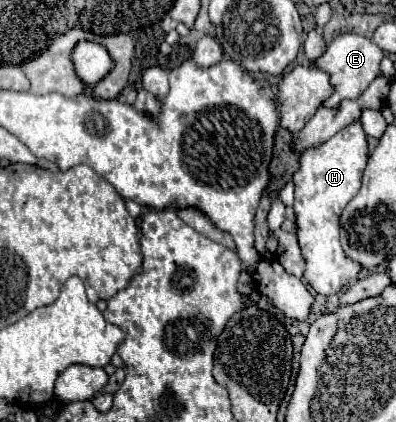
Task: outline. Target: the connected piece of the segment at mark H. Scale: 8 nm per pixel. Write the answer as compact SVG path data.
M360 123L344 127L328 141L302 151L300 167L294 173L292 181L296 187L294 193L294 213L296 213L296 227L298 227L298 243L306 261L304 269L304 283L308 283L316 293L330 297L336 295L346 283L358 279L362 265L352 261L342 245L340 245L340 213L342 207L358 193L362 171L368 159L368 145L366 135Z

